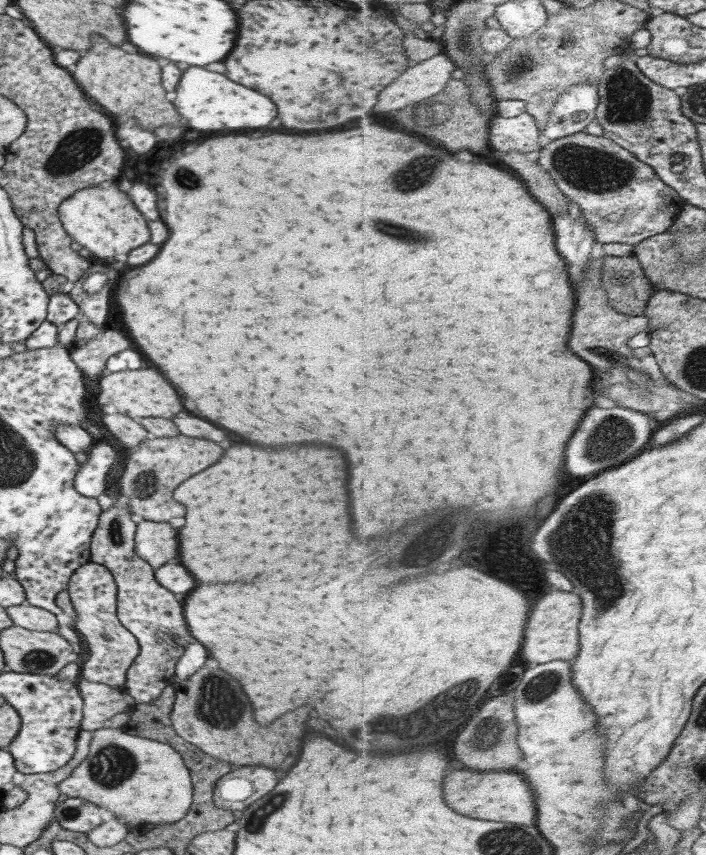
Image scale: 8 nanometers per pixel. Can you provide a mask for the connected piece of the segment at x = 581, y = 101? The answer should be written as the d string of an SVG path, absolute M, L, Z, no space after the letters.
M586 82L561 94L548 117L543 135L555 141L585 131L597 118L599 87L599 82Z

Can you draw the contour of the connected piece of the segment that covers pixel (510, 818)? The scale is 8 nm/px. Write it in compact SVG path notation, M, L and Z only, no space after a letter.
M457 770L447 776L447 804L459 814L467 814L471 818L487 818L495 822L509 824L536 824L537 804L535 794L529 784L519 774L513 772L475 772L475 770Z

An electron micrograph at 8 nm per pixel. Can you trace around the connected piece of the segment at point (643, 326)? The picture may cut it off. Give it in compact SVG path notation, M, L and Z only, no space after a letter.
M597 242L594 246L591 262L586 271L588 277L581 279L578 284L579 310L575 312L575 330L571 334L571 350L575 350L575 354L579 354L583 360L591 362L595 366L595 374L599 374L599 376L605 374L616 364L630 366L641 373L649 372L649 366L651 366L655 372L655 361L657 361L655 356L641 360L628 343L633 337L649 330L650 320L647 316L627 316L611 307L607 292L601 285L603 284L603 267L605 267L607 254L603 252L603 243Z

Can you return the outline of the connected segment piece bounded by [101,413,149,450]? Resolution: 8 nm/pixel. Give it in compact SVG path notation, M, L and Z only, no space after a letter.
M103 414L103 426L115 437L115 440L121 442L121 446L133 449L142 440L149 437L149 433L134 419L124 414Z

